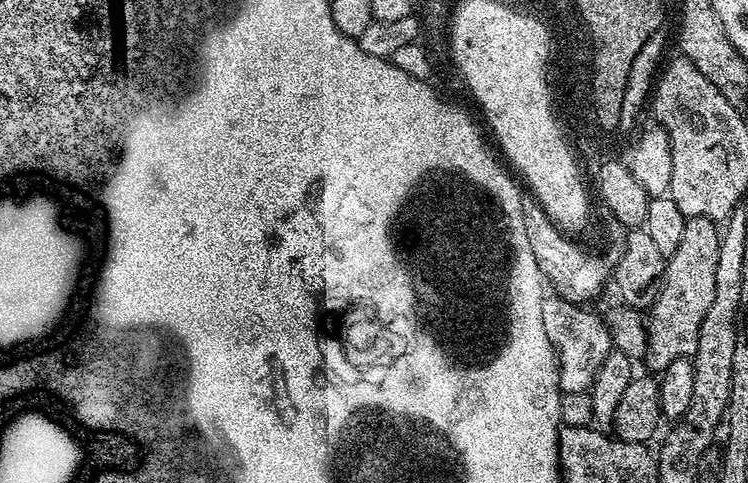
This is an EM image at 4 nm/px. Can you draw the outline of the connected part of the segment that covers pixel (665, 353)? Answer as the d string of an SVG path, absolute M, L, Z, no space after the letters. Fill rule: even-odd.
M690 216L685 219L682 242L678 242L678 250L667 257L658 291L650 304L652 313L646 316L646 361L653 368L653 373L663 372L670 362L678 358L690 358L698 350L698 330L702 330L702 318L706 318L706 310L710 310L710 302L714 302L716 293L714 270L718 268L720 233L717 221L708 216Z

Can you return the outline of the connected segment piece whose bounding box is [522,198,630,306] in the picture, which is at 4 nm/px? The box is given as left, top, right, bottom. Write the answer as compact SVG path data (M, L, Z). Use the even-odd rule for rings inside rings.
M532 198L522 200L523 222L526 224L526 234L530 240L530 248L534 253L535 261L541 277L553 288L553 293L573 304L585 305L594 299L602 290L606 280L611 279L613 272L622 260L622 253L626 250L626 238L630 231L629 225L622 221L609 207L599 205L596 216L605 223L602 230L604 234L604 248L602 251L590 252L572 241L565 233L552 223L552 220L540 210L539 204Z

